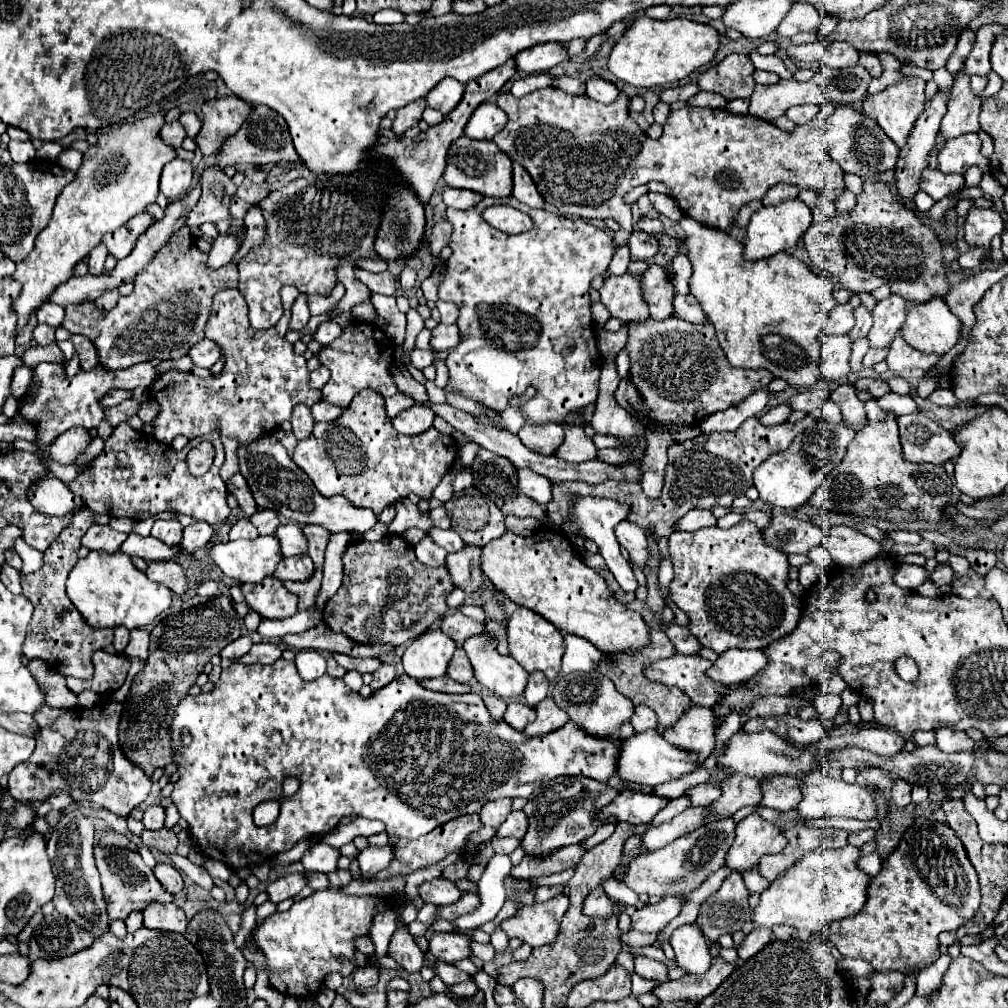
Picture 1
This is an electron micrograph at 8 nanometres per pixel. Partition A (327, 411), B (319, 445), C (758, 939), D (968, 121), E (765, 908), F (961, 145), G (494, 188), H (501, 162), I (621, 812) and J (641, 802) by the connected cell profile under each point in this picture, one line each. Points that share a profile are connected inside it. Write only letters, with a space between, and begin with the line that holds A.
A
B
C
D
E
F
G H
I J

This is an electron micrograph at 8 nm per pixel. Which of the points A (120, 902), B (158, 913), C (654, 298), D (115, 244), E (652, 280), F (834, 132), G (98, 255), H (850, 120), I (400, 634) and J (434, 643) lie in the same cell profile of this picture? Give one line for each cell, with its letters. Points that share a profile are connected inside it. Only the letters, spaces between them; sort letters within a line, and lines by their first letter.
A
B
C E
D
F H
G
I
J

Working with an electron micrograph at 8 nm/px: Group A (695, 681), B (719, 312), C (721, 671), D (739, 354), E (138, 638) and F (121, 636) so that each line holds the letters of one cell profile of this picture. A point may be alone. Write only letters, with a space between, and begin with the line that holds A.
A
B D
C
E
F

